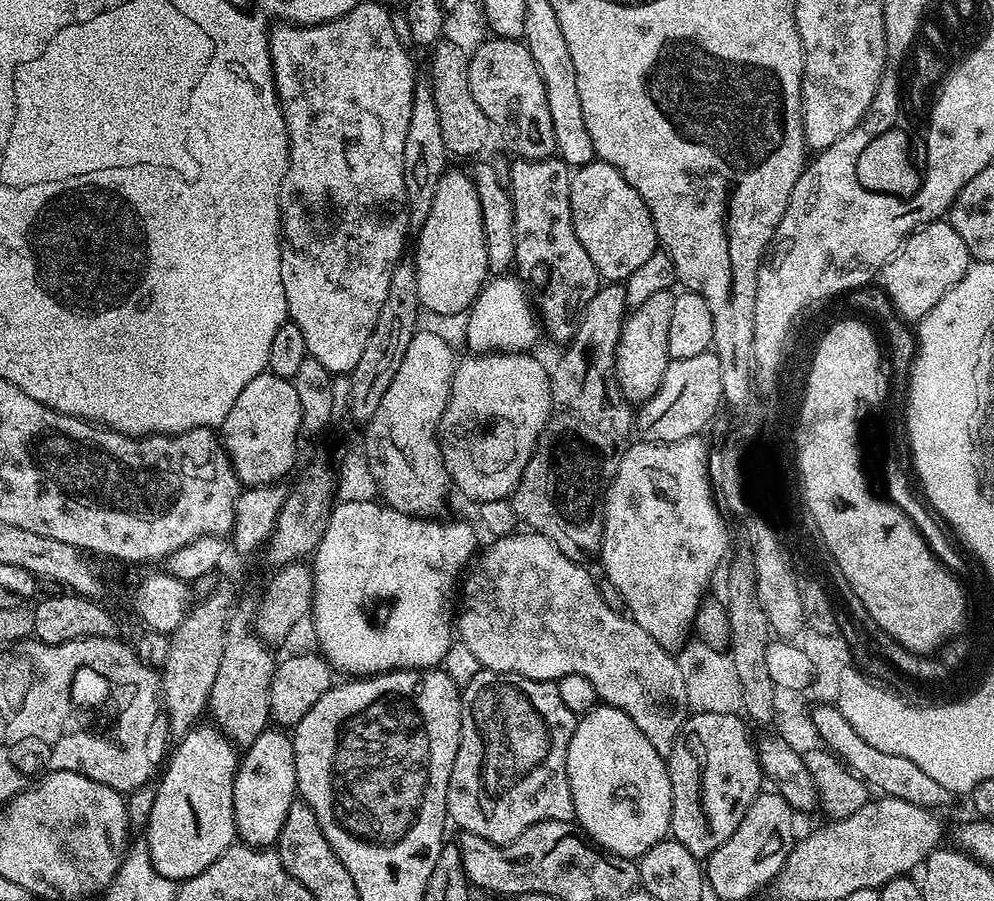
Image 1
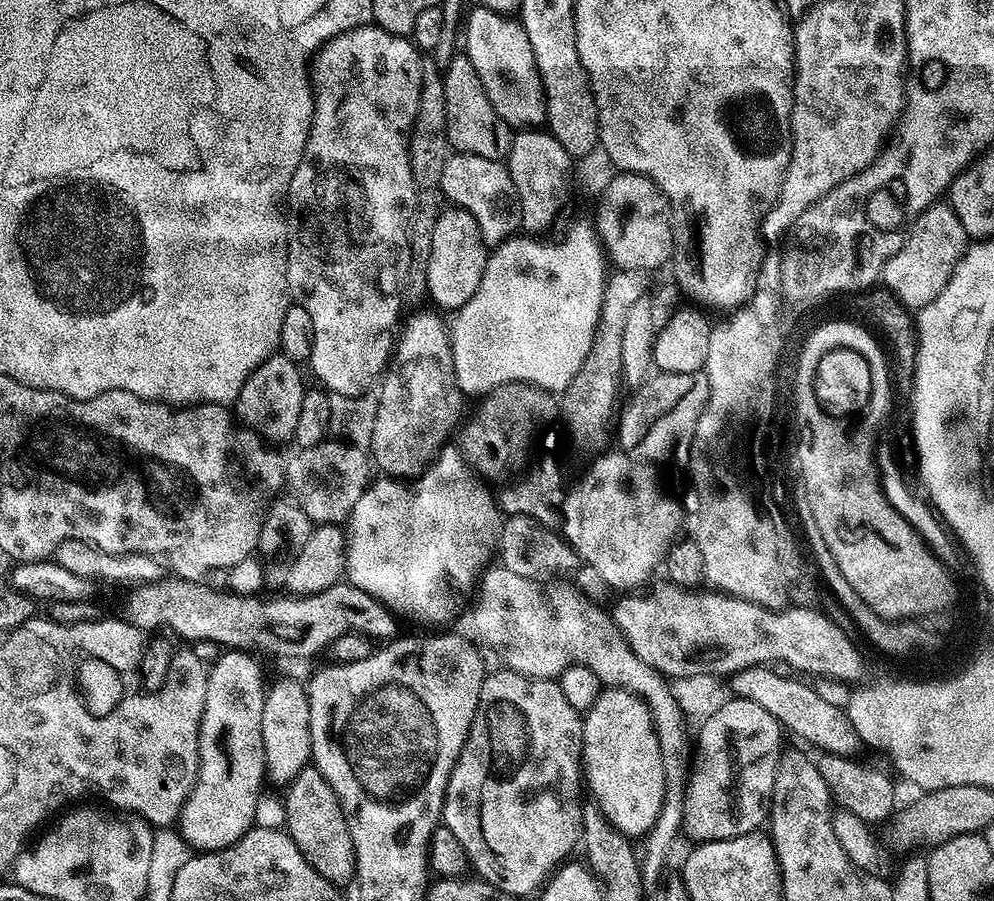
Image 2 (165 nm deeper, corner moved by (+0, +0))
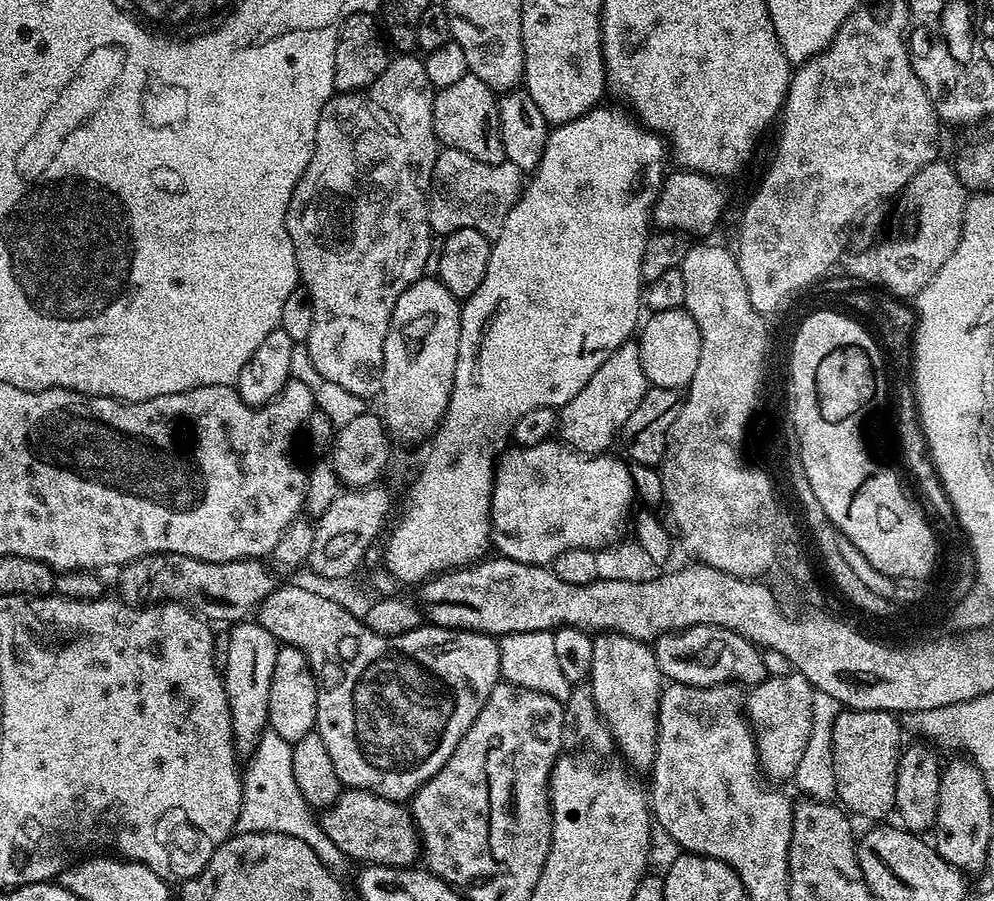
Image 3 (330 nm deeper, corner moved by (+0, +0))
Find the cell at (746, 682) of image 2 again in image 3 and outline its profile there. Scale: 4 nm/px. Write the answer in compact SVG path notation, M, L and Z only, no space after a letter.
M717 624L690 626L680 632L667 632L654 641L658 670L665 681L695 688L709 688L735 682L740 686L761 684L770 668L764 665L761 649L742 634Z

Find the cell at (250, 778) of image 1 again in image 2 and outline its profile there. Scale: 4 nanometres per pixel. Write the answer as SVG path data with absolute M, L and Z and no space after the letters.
M284 676L267 685L262 706L262 750L264 770L269 781L287 786L312 758L310 742L310 702L303 683Z

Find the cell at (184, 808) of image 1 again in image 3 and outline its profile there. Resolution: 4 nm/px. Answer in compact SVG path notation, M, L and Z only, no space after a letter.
M255 619L231 625L228 636L228 653L222 656L222 679L232 719L232 739L236 741L236 751L251 754L256 741L268 725L268 699L270 698L270 678L274 678L274 658L278 658L281 645Z

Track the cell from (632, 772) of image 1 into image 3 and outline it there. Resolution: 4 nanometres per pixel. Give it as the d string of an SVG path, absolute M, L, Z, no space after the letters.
M601 632L593 639L592 645L594 662L590 687L594 702L612 732L615 747L618 752L620 748L619 755L633 769L651 769L656 753L658 706L662 691L656 653L645 641L635 640L621 632Z

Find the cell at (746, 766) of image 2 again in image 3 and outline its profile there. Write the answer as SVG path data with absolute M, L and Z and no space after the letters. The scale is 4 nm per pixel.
M795 670L781 677L769 674L761 684L751 685L746 696L746 715L752 725L752 737L756 740L760 770L769 781L791 781L795 777L806 742L810 740L810 726L814 726L815 693L812 683Z

